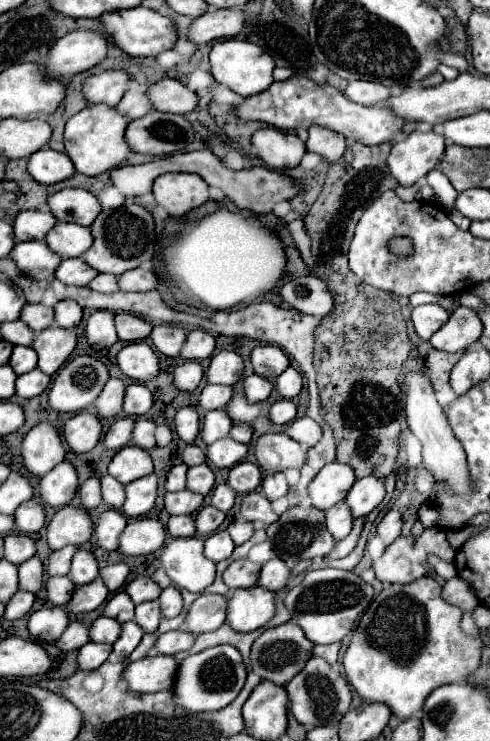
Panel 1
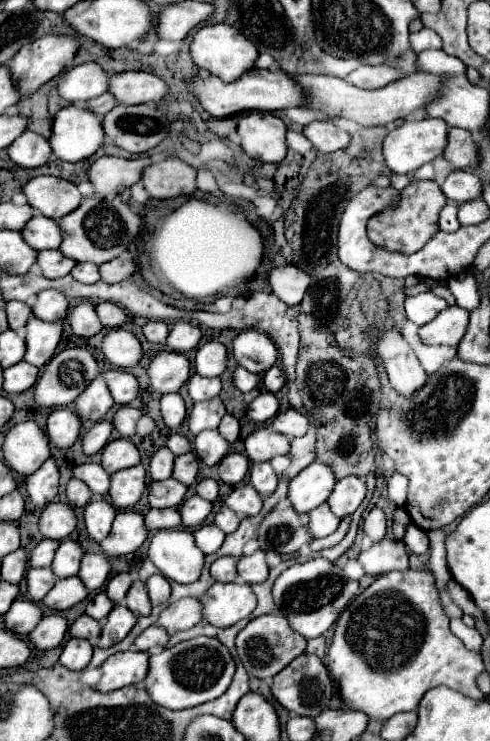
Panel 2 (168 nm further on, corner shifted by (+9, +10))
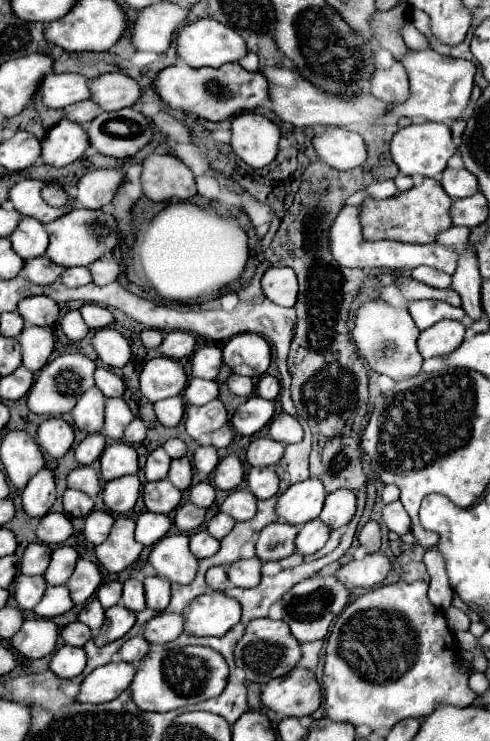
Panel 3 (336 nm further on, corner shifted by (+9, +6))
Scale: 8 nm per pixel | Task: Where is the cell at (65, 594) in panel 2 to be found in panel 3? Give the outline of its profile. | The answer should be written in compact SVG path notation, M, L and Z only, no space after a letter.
M57 585L57 587L47 587L47 593L39 601L39 605L33 609L33 613L45 619L51 619L51 617L67 613L69 609L73 609L69 587Z

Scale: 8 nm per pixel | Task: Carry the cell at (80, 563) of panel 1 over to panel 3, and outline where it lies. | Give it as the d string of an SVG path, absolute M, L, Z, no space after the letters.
M67 545L65 547L57 547L53 551L51 563L49 563L49 567L47 567L45 575L43 575L45 581L49 585L63 585L63 583L67 583L71 573L73 573L73 569L75 569L77 559L79 559L79 555L77 555L77 551L73 547L67 547Z

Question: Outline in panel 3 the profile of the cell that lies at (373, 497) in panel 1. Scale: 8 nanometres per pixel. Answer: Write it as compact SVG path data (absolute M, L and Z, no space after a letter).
M337 489L327 495L325 507L321 511L321 519L331 527L339 529L347 525L357 509L357 497L351 489Z

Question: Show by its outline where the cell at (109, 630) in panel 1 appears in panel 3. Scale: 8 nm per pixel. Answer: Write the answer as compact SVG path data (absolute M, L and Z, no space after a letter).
M75 621L75 623L69 623L67 627L61 629L61 637L67 645L73 645L73 647L83 647L91 637L91 629L87 625L83 625L81 621Z

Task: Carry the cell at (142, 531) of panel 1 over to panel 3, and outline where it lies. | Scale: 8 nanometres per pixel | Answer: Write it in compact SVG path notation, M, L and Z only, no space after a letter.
M117 517L109 537L95 547L95 555L99 563L109 571L109 573L119 573L133 561L143 551L143 545L135 541L135 521L131 517Z

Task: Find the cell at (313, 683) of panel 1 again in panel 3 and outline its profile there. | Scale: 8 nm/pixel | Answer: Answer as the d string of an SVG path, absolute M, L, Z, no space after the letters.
M295 667L287 677L269 681L261 693L261 701L281 717L305 717L319 709L321 687L311 669Z

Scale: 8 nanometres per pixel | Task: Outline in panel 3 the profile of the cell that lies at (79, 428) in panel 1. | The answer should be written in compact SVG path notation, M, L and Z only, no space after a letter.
M61 417L45 419L37 429L37 445L51 457L63 457L73 447L73 441L73 427Z

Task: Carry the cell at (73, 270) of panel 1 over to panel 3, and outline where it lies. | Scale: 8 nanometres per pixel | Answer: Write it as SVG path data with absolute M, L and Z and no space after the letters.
M41 255L41 257L35 257L31 261L25 261L25 275L31 283L35 285L49 285L49 283L55 283L61 273L65 271L65 267L53 263L47 255Z

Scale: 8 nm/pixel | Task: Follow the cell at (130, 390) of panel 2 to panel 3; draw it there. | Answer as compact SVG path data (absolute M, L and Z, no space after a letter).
M97 369L95 371L95 385L103 391L105 397L123 397L125 383L121 377L111 373L109 369Z

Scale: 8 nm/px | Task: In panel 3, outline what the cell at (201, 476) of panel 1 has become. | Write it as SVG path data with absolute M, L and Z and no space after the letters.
M179 457L171 461L171 469L167 479L181 491L185 491L191 485L191 477L193 477L193 467L189 463L187 457Z

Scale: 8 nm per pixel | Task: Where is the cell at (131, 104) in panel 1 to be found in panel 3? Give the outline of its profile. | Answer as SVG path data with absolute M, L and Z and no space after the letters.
M91 99L79 101L79 103L75 103L75 105L69 105L69 107L65 107L63 111L65 111L65 117L67 117L67 119L77 121L77 123L81 123L81 125L93 121L93 119L101 113L99 105L97 105L95 101L91 101Z

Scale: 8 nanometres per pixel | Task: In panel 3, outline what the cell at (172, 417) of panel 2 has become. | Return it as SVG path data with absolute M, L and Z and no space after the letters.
M169 397L169 399L161 399L159 403L155 403L155 413L157 419L165 425L165 427L175 427L185 413L183 407L183 399L181 397Z

